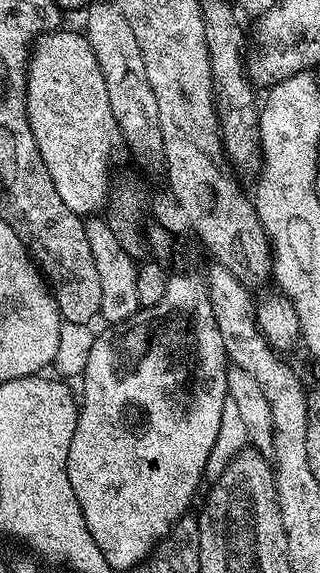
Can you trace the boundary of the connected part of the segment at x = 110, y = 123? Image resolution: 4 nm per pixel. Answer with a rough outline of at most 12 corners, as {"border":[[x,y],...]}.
{"border":[[82,31],[27,61],[27,117],[61,202],[102,213],[121,133]]}

